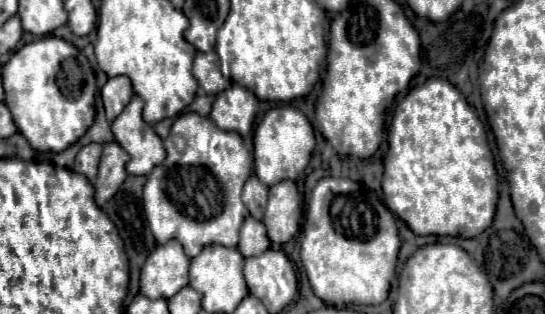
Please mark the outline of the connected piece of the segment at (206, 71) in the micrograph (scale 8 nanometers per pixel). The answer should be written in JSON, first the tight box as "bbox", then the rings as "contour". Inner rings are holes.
{"bbox":[193,51,225,95],"contour":[[[215,51],[197,53],[193,61],[193,75],[199,81],[199,87],[209,95],[217,95],[221,93],[221,89],[225,89],[225,79],[221,75],[219,57]]]}

